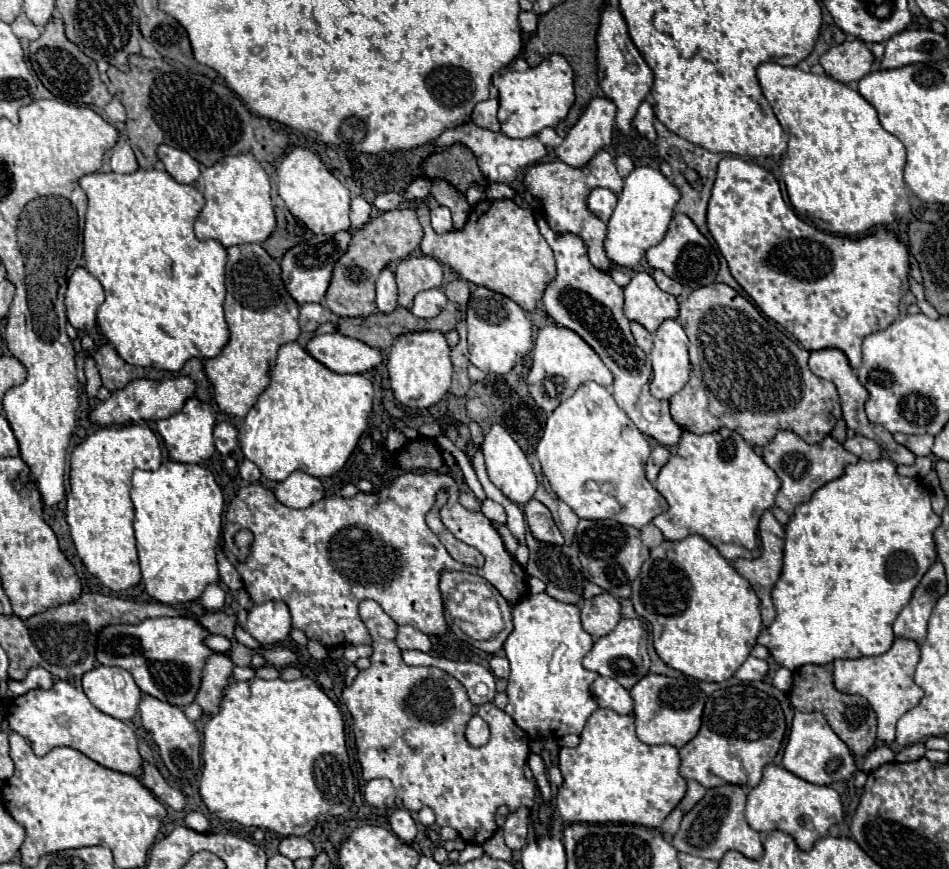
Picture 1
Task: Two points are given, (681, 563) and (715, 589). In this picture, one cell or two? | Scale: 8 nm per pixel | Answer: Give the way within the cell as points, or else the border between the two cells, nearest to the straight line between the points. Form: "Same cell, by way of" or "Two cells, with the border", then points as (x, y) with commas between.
Same cell, by way of (694, 578)

